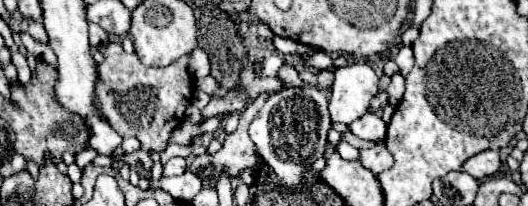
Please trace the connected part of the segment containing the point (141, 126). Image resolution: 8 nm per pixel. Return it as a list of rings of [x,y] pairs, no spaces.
[[[109,43],[103,55],[105,61],[99,65],[97,81],[103,115],[121,137],[137,137],[143,151],[163,151],[171,131],[185,121],[185,109],[191,103],[193,79],[187,71],[189,55],[183,55],[169,67],[145,67],[135,53],[125,53],[121,43]]]

